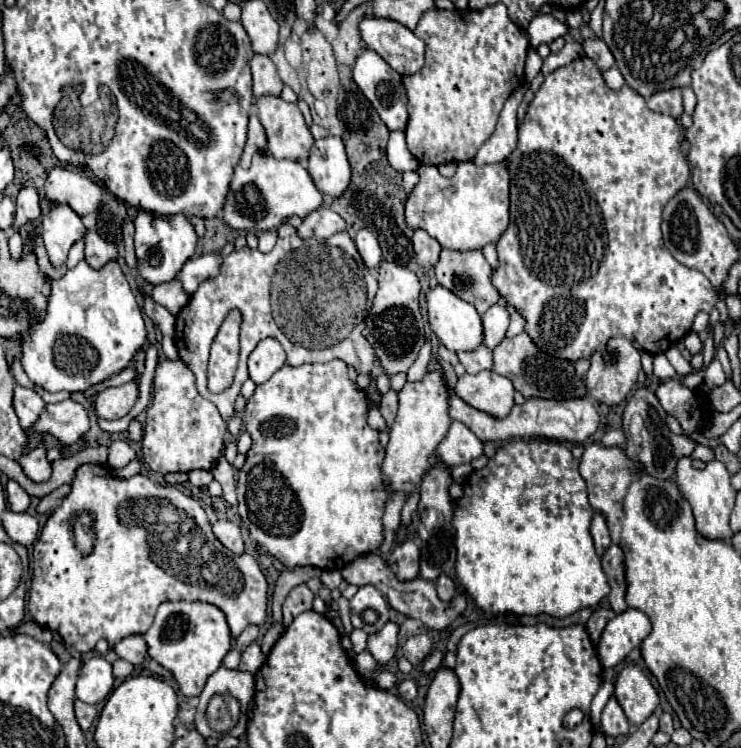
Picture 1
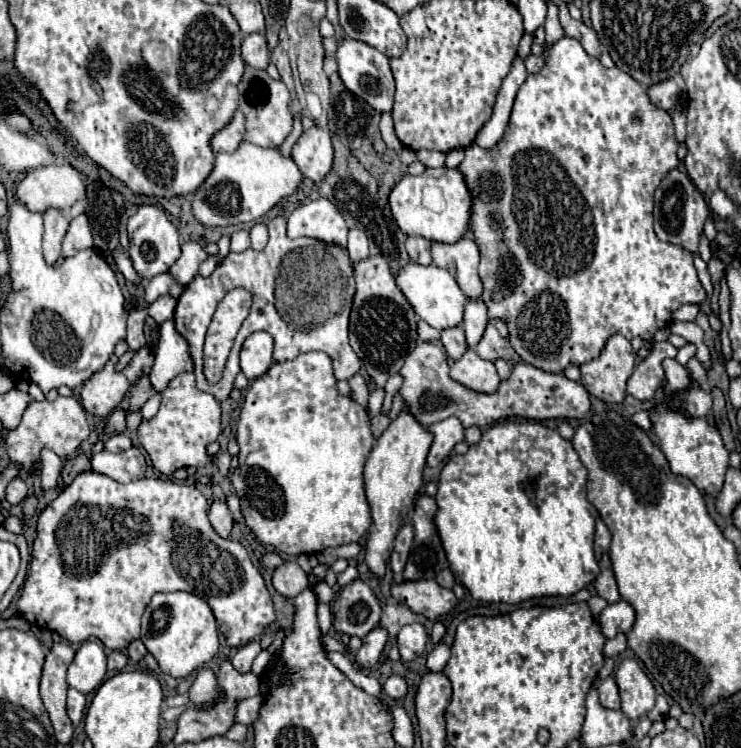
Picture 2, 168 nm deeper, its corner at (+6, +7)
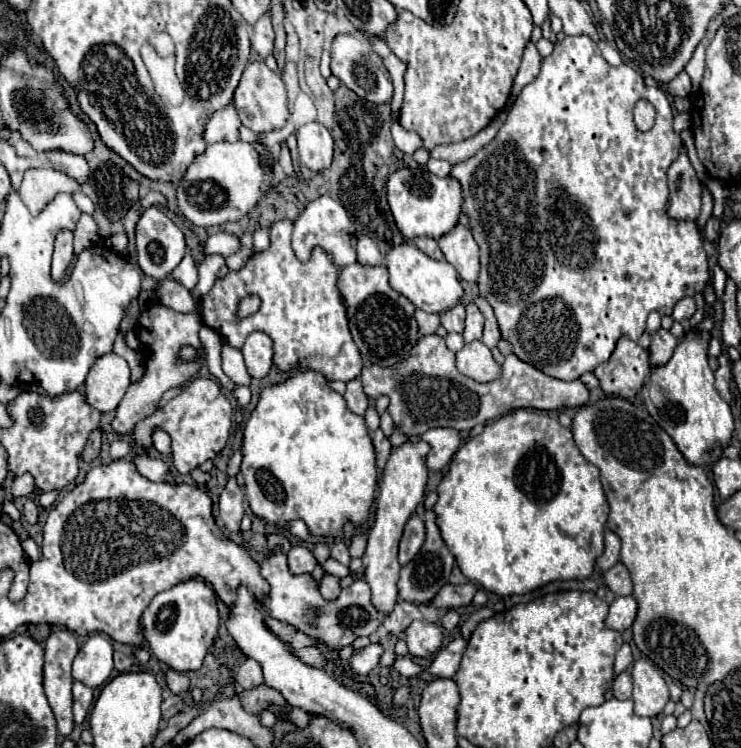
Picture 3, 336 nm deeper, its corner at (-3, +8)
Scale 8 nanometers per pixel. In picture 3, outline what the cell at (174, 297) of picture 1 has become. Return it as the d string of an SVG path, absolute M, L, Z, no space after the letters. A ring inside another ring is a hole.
M213 234L209 236L205 242L201 242L201 252L205 256L211 256L211 254L219 254L223 258L229 258L231 254L235 254L239 250L239 238L233 236L233 234Z

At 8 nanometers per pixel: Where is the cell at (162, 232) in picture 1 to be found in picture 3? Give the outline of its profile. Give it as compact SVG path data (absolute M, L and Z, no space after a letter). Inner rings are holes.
M155 206L147 208L139 222L137 222L137 230L135 230L135 238L137 238L137 262L141 266L141 270L155 278L155 280L163 280L167 278L173 268L183 260L185 252L187 252L187 244L185 244L185 236L183 232Z

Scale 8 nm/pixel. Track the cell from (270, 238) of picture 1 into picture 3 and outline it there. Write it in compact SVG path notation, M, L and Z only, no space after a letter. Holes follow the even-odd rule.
M259 228L259 230L253 234L253 252L265 250L267 246L269 246L269 230L267 230L267 228Z

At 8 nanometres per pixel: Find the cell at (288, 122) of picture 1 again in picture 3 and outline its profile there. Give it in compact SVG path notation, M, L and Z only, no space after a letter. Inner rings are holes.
M255 60L247 66L243 72L243 78L235 90L233 104L237 108L237 114L243 122L253 132L271 132L277 128L283 128L287 118L289 118L289 108L287 108L287 88L285 82L277 72L271 72L263 60Z

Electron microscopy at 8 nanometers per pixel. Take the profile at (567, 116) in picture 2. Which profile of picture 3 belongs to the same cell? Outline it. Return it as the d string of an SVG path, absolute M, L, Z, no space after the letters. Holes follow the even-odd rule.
M565 36L555 44L551 56L543 58L539 76L523 88L519 98L515 100L511 112L507 114L505 124L497 132L497 136L483 146L475 156L463 160L451 168L451 176L457 178L463 186L463 214L471 220L471 232L475 242L481 248L481 274L479 274L479 294L493 306L501 336L513 344L515 354L535 366L537 370L559 378L559 380L577 380L585 372L593 372L595 366L609 360L615 350L615 342L621 336L631 340L639 340L645 332L645 320L649 312L659 312L661 316L669 316L675 304L681 298L693 298L697 292L705 292L711 274L707 266L707 256L703 250L703 236L695 222L671 222L667 218L667 168L677 160L681 152L681 138L673 130L673 110L667 94L659 88L649 88L643 82L643 76L633 70L629 64L621 64L613 68L603 58L599 46L587 36ZM637 100L649 100L657 110L655 126L649 132L639 132L633 122L633 106Z

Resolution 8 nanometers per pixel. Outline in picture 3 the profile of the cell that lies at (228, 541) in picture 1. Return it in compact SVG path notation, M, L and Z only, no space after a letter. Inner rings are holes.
M235 477L227 480L227 486L219 496L219 516L229 532L239 532L243 518L243 492Z

